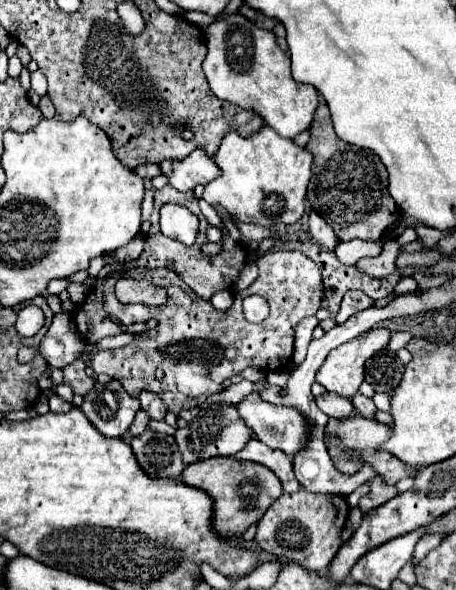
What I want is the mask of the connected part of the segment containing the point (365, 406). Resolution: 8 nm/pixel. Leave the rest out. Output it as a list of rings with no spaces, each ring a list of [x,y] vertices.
[[[358,392],[358,394],[352,396],[352,402],[354,402],[354,408],[360,412],[360,416],[364,416],[364,418],[372,418],[372,416],[374,416],[376,406],[374,406],[372,398],[366,398],[366,396],[362,396],[362,394]]]

